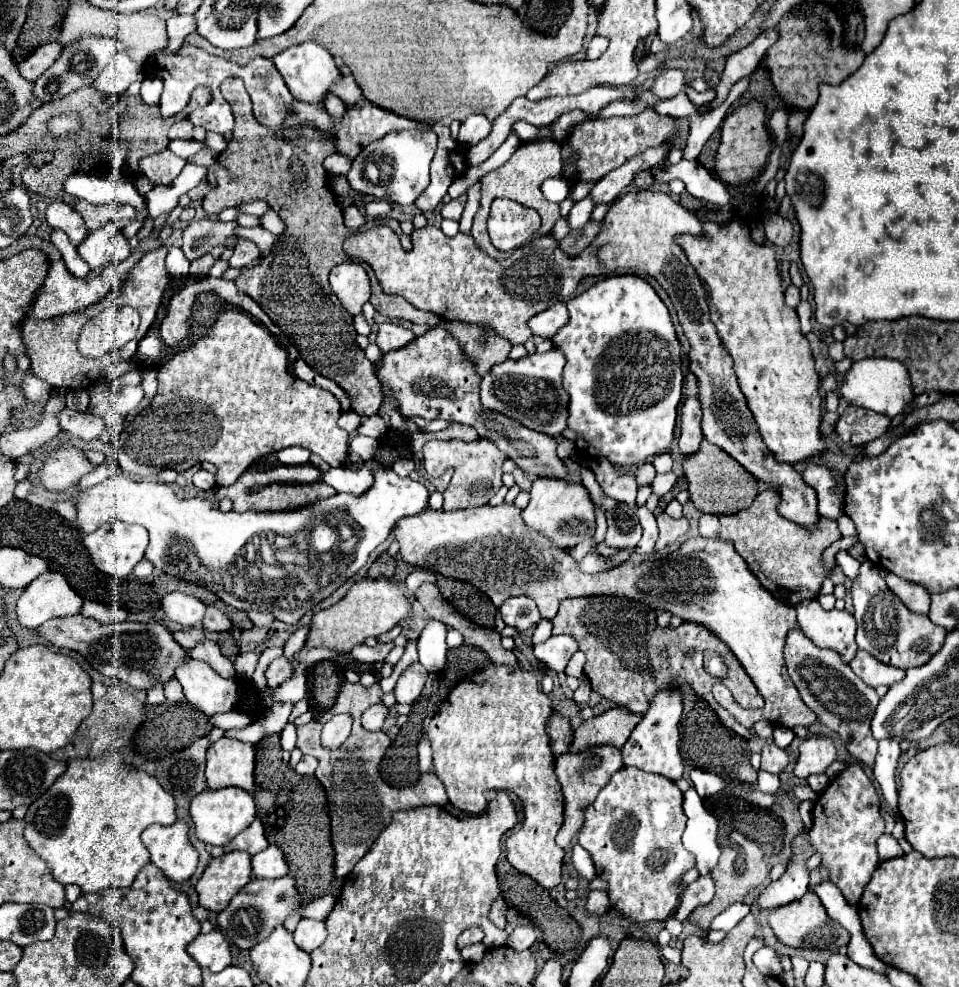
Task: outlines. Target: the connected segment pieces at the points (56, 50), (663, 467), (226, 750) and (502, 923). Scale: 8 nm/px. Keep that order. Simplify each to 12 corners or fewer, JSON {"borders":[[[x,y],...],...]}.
{"borders":[[[60,42],[38,46],[16,62],[20,74],[34,82],[60,56]],[[668,452],[654,458],[658,474],[672,470],[672,456]],[[236,738],[208,748],[206,782],[254,790],[256,748]],[[496,900],[490,912],[490,922],[506,928],[506,902]]]}

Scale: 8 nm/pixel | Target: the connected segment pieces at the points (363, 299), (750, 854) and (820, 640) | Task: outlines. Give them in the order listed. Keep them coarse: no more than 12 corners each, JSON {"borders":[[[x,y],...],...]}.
{"borders":[[[358,262],[338,264],[330,288],[352,316],[370,300],[370,278]],[[740,832],[728,836],[714,898],[688,918],[698,929],[768,876],[764,854]],[[818,600],[796,606],[798,622],[820,648],[850,662],[856,620],[850,612],[824,612]]]}

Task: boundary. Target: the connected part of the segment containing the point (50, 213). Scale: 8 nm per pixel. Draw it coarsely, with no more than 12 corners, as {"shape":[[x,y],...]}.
{"shape":[[60,200],[50,202],[46,220],[74,246],[88,230],[80,214]]}

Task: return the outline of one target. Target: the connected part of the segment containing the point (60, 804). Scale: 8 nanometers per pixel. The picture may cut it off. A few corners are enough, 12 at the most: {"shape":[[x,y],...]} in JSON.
{"shape":[[116,752],[72,760],[24,816],[60,884],[128,888],[174,798]]}

